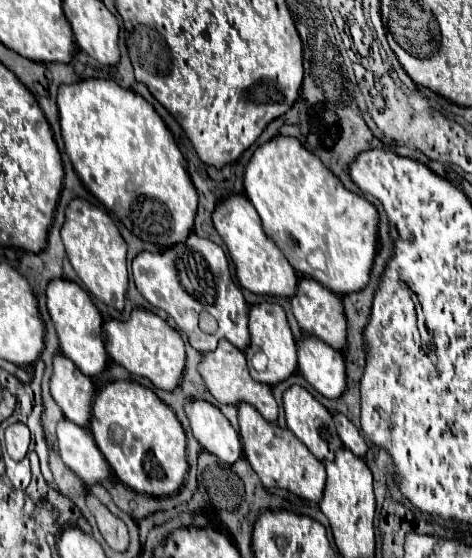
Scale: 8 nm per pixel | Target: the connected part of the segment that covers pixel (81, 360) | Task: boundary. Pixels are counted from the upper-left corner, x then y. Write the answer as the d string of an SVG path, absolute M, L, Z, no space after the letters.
M57 278L57 280L51 280L47 286L47 308L55 324L57 336L61 340L63 354L69 360L73 360L73 364L77 364L77 368L81 368L85 376L101 374L109 362L105 352L105 342L103 342L103 330L101 330L103 316L97 310L97 306L91 302L89 294L79 284Z

